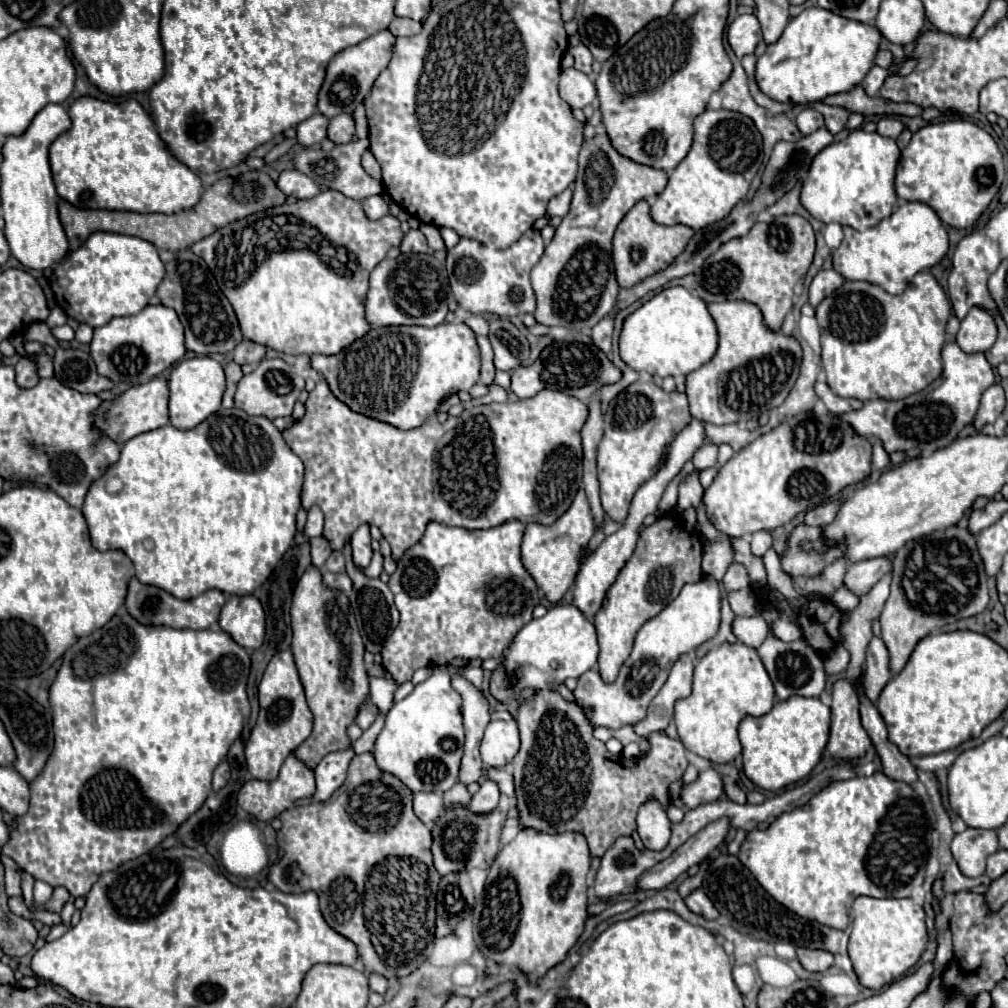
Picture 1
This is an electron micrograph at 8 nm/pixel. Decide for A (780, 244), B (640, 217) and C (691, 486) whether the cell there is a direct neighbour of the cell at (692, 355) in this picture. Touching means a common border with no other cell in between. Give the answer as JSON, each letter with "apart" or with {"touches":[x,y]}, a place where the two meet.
{"A":{"touches":[700,297]},"B":"apart","C":"apart"}

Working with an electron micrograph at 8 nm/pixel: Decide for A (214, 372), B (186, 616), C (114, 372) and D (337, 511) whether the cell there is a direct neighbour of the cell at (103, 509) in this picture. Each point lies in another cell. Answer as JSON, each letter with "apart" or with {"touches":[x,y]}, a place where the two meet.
{"A":{"touches":[196,425]},"B":{"touches":[174,595]},"C":"apart","D":{"touches":[302,464]}}

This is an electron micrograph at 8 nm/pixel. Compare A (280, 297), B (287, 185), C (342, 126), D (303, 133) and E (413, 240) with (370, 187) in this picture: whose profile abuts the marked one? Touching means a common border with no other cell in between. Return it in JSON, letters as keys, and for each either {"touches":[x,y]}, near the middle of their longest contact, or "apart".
{"A":{"touches":[341,193]},"B":{"touches":[307,176]},"C":{"touches":[344,143]},"D":{"touches":[310,146]},"E":"apart"}

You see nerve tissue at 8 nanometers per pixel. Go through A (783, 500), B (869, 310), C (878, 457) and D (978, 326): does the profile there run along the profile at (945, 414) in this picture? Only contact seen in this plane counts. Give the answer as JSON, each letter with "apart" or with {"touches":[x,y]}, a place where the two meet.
{"A":{"touches":[853,428]},"B":{"touches":[918,391]},"C":{"touches":[881,445]},"D":{"touches":[965,351]}}

